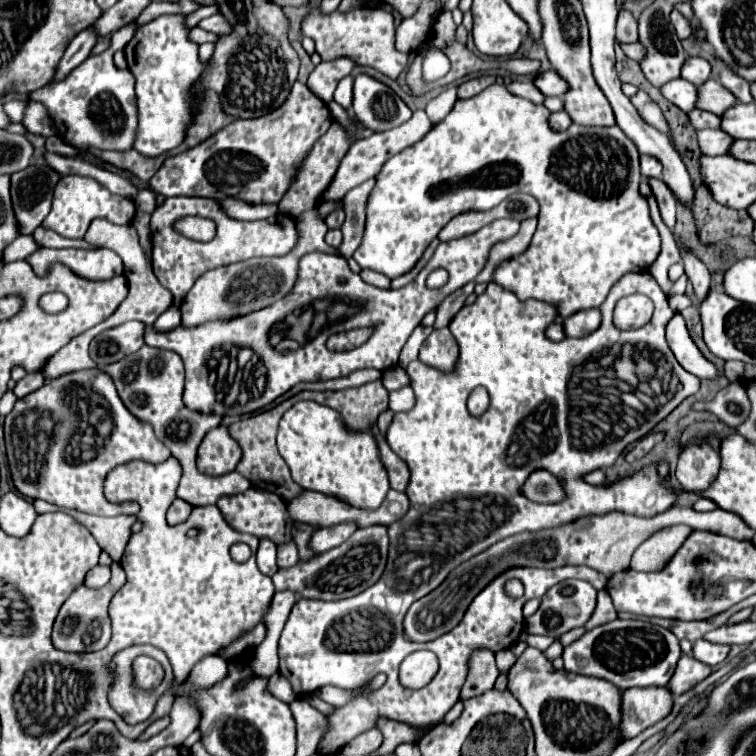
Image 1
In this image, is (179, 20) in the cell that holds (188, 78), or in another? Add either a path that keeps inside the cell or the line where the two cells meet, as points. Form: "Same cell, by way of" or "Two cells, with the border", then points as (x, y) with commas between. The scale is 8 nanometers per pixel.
Same cell, by way of (183, 49)

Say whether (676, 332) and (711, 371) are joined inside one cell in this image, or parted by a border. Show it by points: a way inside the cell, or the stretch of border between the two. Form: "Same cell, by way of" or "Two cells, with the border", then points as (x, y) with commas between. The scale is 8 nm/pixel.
Same cell, by way of (690, 355)

